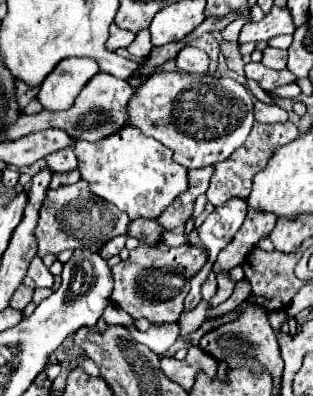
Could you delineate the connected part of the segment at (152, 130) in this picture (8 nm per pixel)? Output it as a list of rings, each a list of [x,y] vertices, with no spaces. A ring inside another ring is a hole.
[[[159,71],[135,89],[127,105],[129,123],[173,151],[179,165],[197,169],[225,161],[241,147],[253,127],[253,101],[245,85],[229,77]]]

